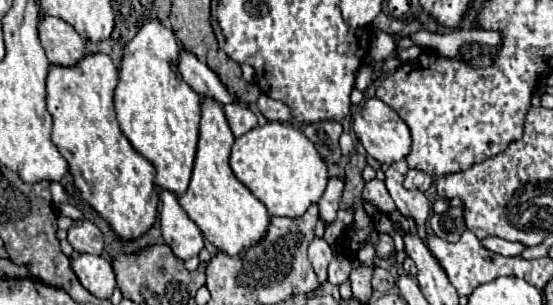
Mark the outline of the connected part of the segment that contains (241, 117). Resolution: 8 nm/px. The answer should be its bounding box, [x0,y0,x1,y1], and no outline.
[223,103,257,137]

